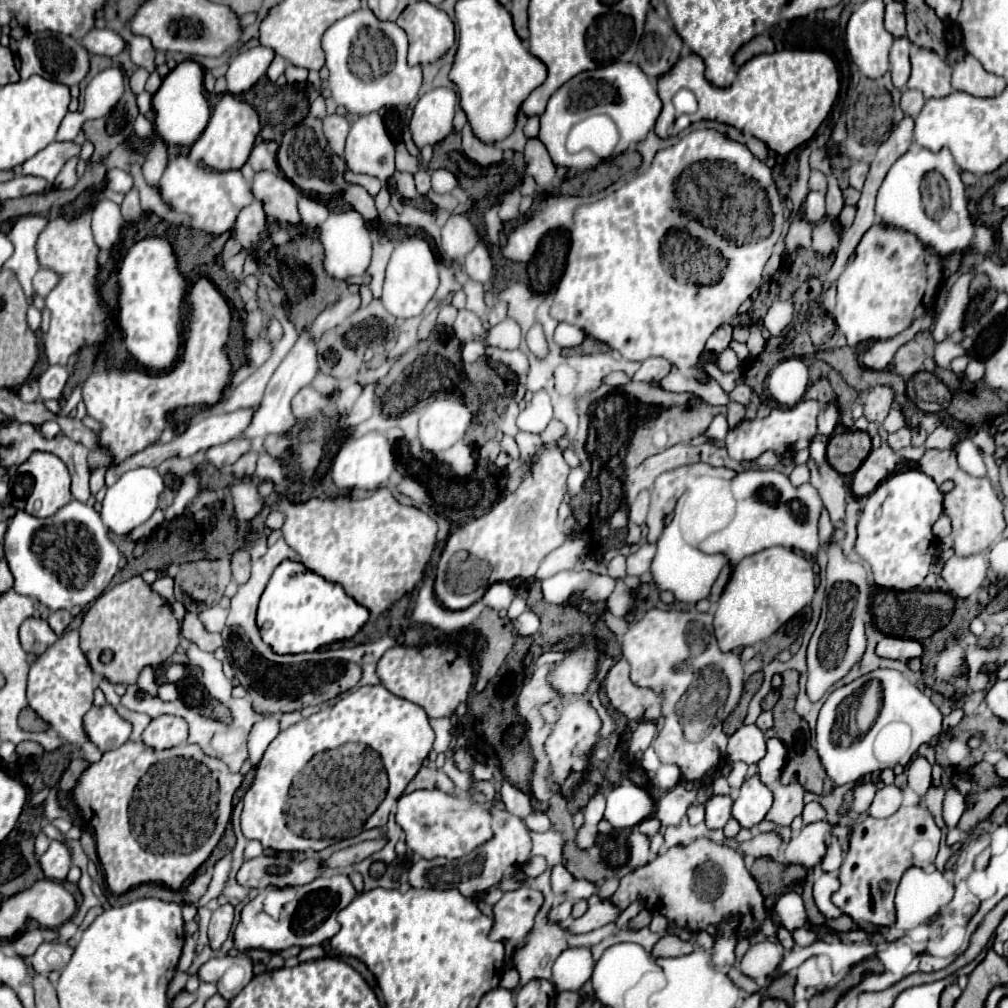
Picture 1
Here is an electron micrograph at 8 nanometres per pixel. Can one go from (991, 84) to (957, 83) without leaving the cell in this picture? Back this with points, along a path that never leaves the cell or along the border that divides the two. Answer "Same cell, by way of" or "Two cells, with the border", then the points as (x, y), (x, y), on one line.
Same cell, by way of (974, 85)

